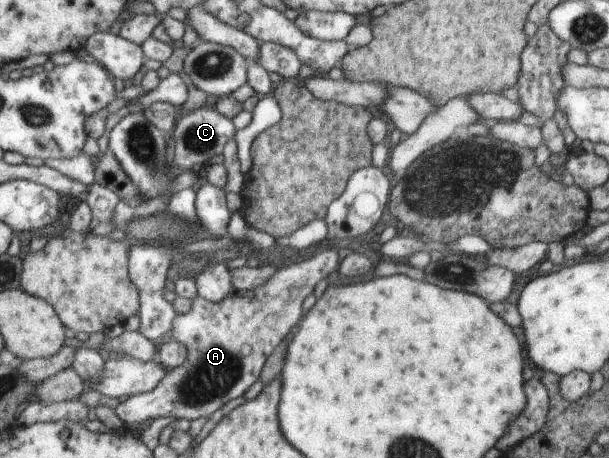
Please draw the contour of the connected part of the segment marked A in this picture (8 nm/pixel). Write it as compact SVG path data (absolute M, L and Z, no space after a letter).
M333 246L300 263L290 263L288 267L277 269L277 273L266 284L257 286L253 290L234 291L220 303L212 303L197 295L192 300L191 310L176 316L169 333L174 341L186 346L185 362L168 370L164 379L152 391L129 396L126 401L119 403L114 409L118 417L126 425L140 425L140 422L172 416L192 421L199 417L210 418L214 411L226 405L228 401L242 397L261 377L261 371L268 356L281 345L282 341L292 339L294 329L302 321L301 305L304 299L314 291L314 287L322 279L326 279L332 271L337 271L340 259L337 247Z

